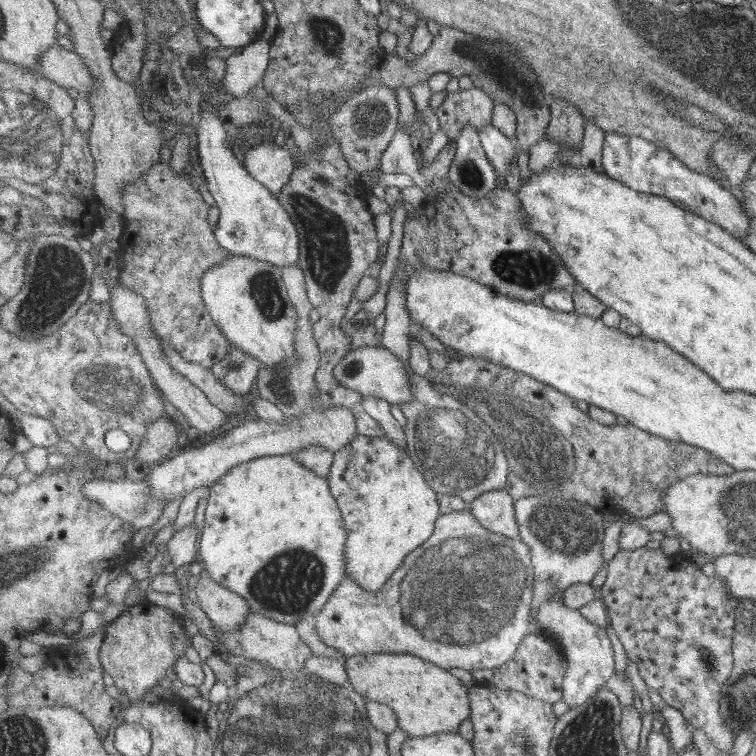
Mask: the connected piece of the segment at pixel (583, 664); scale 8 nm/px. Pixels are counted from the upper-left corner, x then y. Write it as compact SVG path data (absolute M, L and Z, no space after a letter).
M545 600L536 610L535 615L540 633L556 634L560 638L560 646L567 670L563 678L563 701L567 709L581 706L588 698L591 698L605 688L607 680L610 680L615 672L615 650L613 644L605 632L605 627L600 627L589 621L580 609L569 608L564 600Z

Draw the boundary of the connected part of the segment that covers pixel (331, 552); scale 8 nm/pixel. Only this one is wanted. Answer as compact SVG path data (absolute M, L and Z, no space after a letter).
M291 455L266 456L250 460L246 463L240 463L231 469L223 478L219 479L215 485L209 488L208 507L206 508L206 519L200 536L200 554L199 561L202 561L207 572L217 581L217 584L241 594L250 604L250 608L257 614L263 614L267 618L273 618L279 622L295 623L299 620L313 619L322 611L323 606L329 602L331 594L337 590L343 576L347 572L347 556L345 556L345 547L348 539L348 532L343 521L342 510L338 506L338 500L335 500L331 492L330 481L327 477L315 474L307 466L303 466L299 460L295 460Z

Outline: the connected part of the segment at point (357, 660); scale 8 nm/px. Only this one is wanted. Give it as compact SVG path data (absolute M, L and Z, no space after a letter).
M378 653L353 656L345 662L350 682L359 694L394 708L399 728L409 737L441 732L459 732L459 726L471 718L470 688L440 665L409 654Z

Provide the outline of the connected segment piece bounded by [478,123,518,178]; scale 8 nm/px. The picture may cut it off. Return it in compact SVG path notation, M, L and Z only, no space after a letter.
M492 123L478 130L485 152L501 177L511 174L511 164L517 158L517 148L509 136L505 136L497 126Z

